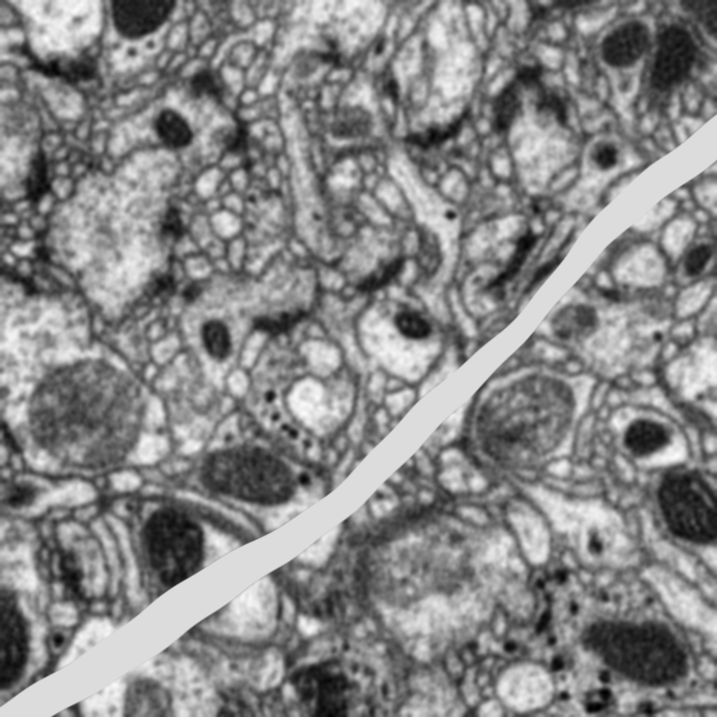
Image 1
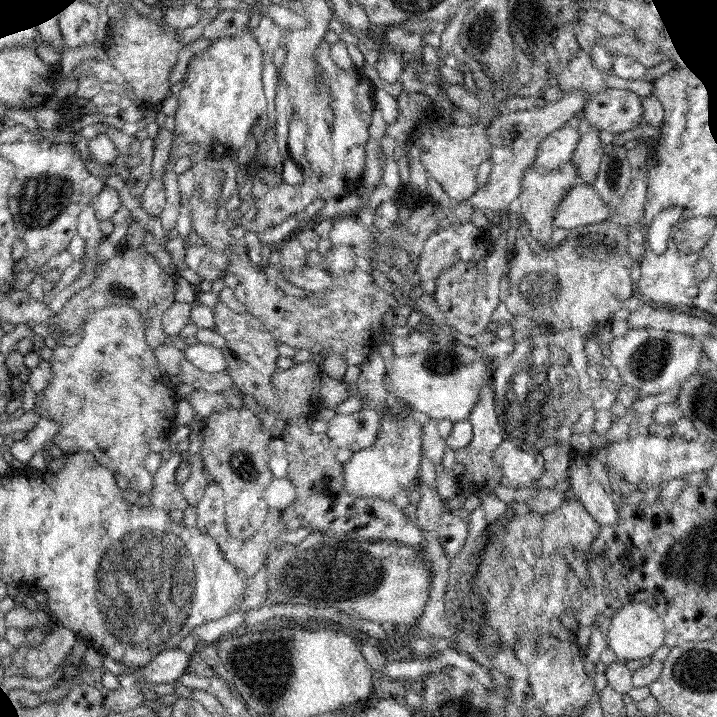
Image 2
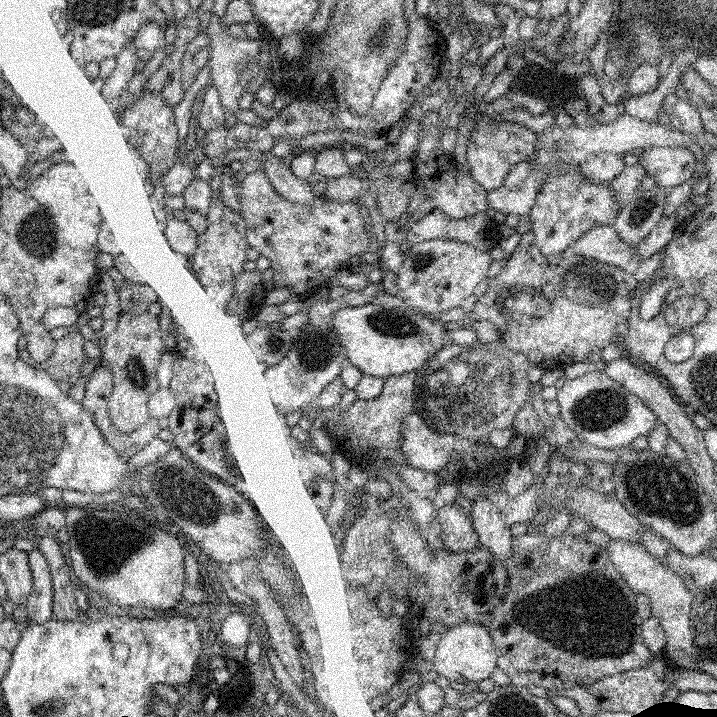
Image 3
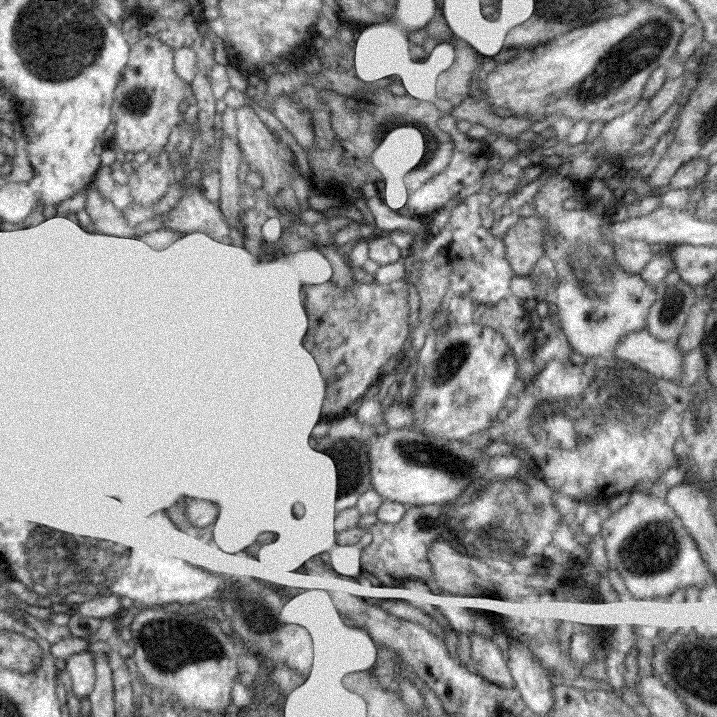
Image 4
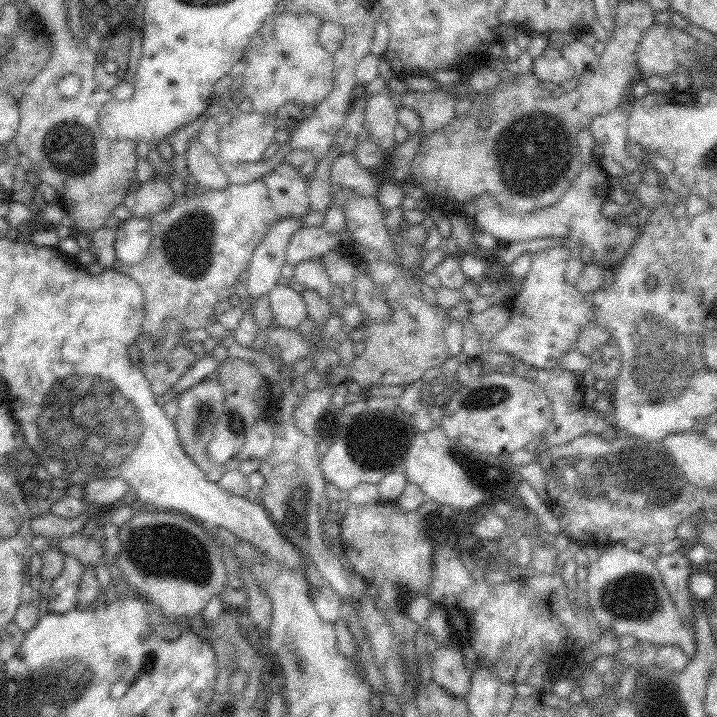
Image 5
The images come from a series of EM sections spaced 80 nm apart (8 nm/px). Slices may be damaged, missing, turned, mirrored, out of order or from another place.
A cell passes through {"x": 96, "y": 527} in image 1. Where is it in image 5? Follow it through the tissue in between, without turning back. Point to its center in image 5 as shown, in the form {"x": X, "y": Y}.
{"x": 62, "y": 597}

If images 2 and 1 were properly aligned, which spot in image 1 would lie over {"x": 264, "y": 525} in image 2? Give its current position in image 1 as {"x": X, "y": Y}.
{"x": 221, "y": 411}

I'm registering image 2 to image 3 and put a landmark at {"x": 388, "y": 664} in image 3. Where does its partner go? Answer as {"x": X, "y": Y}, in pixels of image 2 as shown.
{"x": 574, "y": 668}

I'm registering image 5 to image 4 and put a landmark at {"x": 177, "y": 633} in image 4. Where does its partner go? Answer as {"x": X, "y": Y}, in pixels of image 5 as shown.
{"x": 164, "y": 544}

